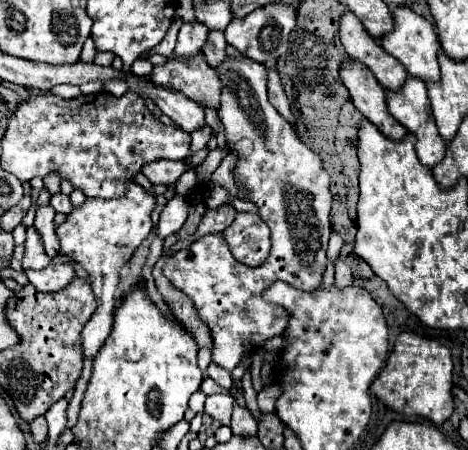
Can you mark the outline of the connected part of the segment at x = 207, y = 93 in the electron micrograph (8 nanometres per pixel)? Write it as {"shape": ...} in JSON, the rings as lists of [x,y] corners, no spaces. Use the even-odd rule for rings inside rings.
{"shape":[[[203,53],[185,57],[185,61],[181,61],[181,57],[167,57],[165,63],[153,67],[151,79],[157,85],[185,93],[197,103],[209,105],[213,109],[219,107],[221,81],[215,69],[205,61]]]}

